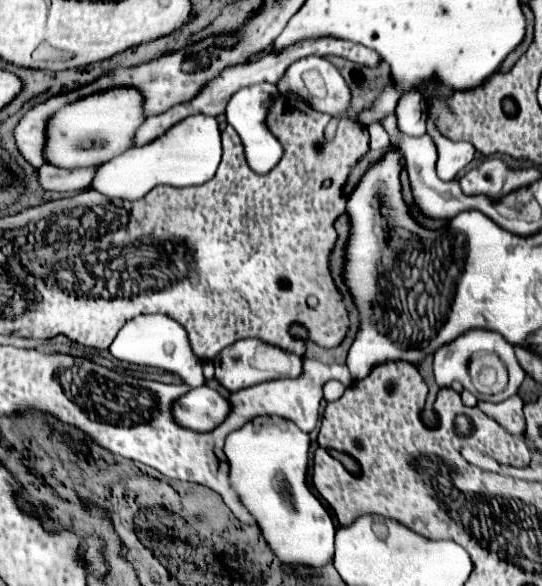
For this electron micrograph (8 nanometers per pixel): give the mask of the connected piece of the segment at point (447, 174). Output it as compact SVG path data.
M428 117L426 131L435 140L439 160L436 162L436 173L441 180L451 180L457 176L461 168L465 168L475 154L475 148L469 142L451 142L449 138L441 136L434 121Z

